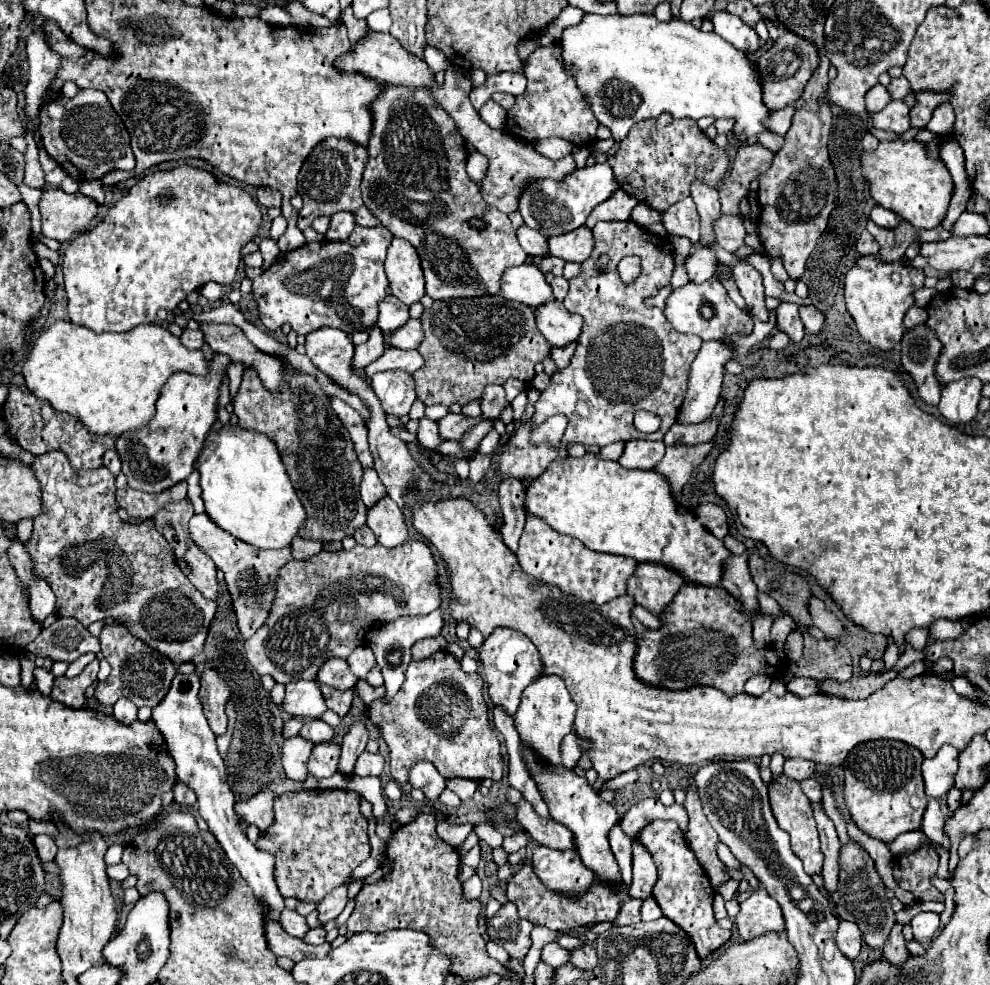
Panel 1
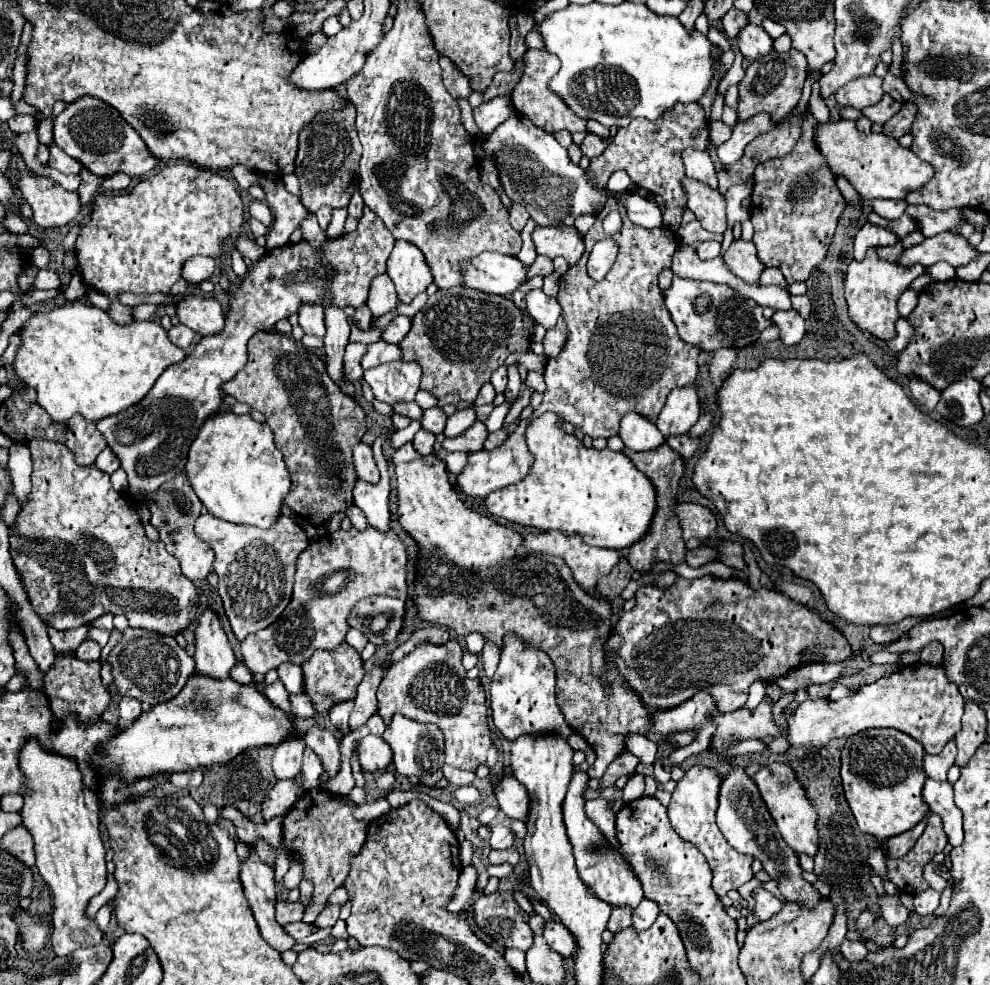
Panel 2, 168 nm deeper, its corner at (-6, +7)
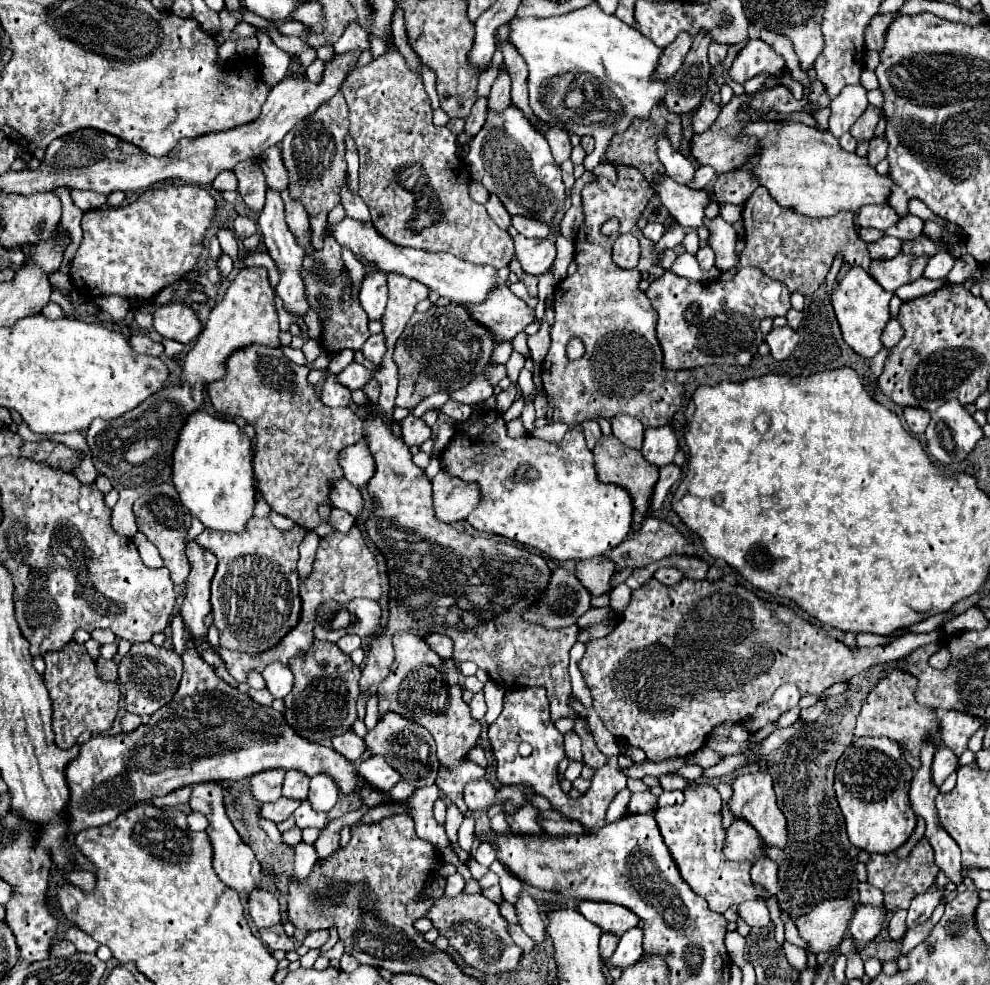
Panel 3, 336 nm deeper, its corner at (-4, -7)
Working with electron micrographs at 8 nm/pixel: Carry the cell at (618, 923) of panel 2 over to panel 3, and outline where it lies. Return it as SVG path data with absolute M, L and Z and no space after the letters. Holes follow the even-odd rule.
M602 933L602 937L600 937L600 957L602 959L608 959L614 953L616 945L618 945L618 937L616 935Z

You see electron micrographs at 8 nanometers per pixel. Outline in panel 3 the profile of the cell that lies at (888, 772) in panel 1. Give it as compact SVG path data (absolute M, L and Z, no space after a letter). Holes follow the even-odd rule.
M860 737L838 759L834 791L840 803L846 833L854 847L868 853L896 851L912 835L916 827L916 815L910 805L898 805L900 793L908 793L912 781L912 769L908 767L896 741L886 737Z

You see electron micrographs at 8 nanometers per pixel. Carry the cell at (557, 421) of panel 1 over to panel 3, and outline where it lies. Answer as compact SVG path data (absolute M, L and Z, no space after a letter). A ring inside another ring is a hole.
M484 411L478 419L454 421L456 435L444 447L440 455L442 469L460 477L466 483L478 485L480 503L466 517L466 521L484 533L494 533L518 541L522 545L534 547L542 555L554 561L576 561L576 559L592 559L602 553L614 549L618 543L626 539L632 529L632 499L618 485L600 483L594 471L594 459L590 449L586 447L584 435L578 429L568 429L560 443L548 443L544 439L522 435L520 439L512 439L506 433L506 421L498 411Z

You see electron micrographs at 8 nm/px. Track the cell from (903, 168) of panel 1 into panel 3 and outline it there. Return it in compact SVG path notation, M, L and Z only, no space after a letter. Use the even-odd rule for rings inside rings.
M752 121L742 135L758 139L758 163L750 169L752 177L768 189L780 207L788 207L806 217L832 217L840 211L856 213L864 205L886 203L892 187L888 175L878 175L868 167L866 157L844 151L830 131L822 133L794 121Z

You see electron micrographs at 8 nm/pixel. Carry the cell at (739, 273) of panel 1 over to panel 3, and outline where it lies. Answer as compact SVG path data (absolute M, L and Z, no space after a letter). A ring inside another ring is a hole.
M722 217L704 219L704 227L710 231L708 245L716 253L716 267L718 269L732 269L738 265L738 257L734 253L736 245L736 231L730 223L726 223Z

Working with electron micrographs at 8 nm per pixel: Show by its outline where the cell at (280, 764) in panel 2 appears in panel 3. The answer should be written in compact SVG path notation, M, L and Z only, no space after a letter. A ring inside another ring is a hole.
M268 769L262 773L252 775L250 787L252 787L252 795L260 801L260 803L272 803L276 799L280 799L280 789L282 789L282 781L284 781L284 771L280 769Z

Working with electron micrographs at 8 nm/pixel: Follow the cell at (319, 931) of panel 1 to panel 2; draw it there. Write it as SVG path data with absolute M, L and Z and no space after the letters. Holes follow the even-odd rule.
M300 921L300 923L292 923L292 925L286 925L284 929L298 941L298 939L302 939L302 937L308 937L310 933L314 933L314 927L316 925L308 925L308 923L304 923L304 921Z

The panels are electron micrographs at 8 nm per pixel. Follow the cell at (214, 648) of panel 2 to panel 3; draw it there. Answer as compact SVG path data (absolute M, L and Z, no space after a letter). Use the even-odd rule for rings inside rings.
M188 541L188 547L186 547L186 557L190 561L190 575L186 579L186 597L184 597L184 603L182 603L182 617L184 617L184 625L186 625L186 631L192 635L192 639L198 641L198 649L200 649L200 655L206 663L210 663L212 667L218 667L218 665L224 665L224 661L218 657L216 651L212 651L212 647L206 643L206 627L204 627L204 615L210 613L210 583L212 583L212 577L214 577L214 571L216 571L216 557L200 547L196 541Z

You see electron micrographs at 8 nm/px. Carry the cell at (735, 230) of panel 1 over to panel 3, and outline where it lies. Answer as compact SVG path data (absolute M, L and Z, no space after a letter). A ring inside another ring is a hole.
M658 175L652 179L652 183L660 203L668 209L670 217L674 217L684 227L702 227L704 209L710 201L706 191L692 191L686 185L668 179L666 175Z

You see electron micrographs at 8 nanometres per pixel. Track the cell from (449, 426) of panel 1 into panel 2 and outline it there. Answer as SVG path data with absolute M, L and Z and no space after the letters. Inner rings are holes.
M432 407L432 409L424 411L424 417L420 423L422 423L422 429L438 435L438 433L444 433L446 421L448 421L448 415L444 415L444 411L440 407Z

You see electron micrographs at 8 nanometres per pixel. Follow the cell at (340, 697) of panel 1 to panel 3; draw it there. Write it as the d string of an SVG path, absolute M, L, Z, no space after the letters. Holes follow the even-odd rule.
M352 729L346 731L344 735L338 735L332 739L332 745L338 753L342 753L348 761L358 761L364 753L364 743L362 737L358 737Z

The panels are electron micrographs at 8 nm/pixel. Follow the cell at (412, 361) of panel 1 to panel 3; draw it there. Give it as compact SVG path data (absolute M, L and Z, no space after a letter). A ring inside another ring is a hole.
M352 361L346 369L342 369L342 371L336 375L336 379L338 379L338 383L342 383L342 385L348 387L350 391L354 391L354 389L362 389L362 387L372 379L372 375L374 375L374 371L368 371L368 369L362 367L360 363Z

